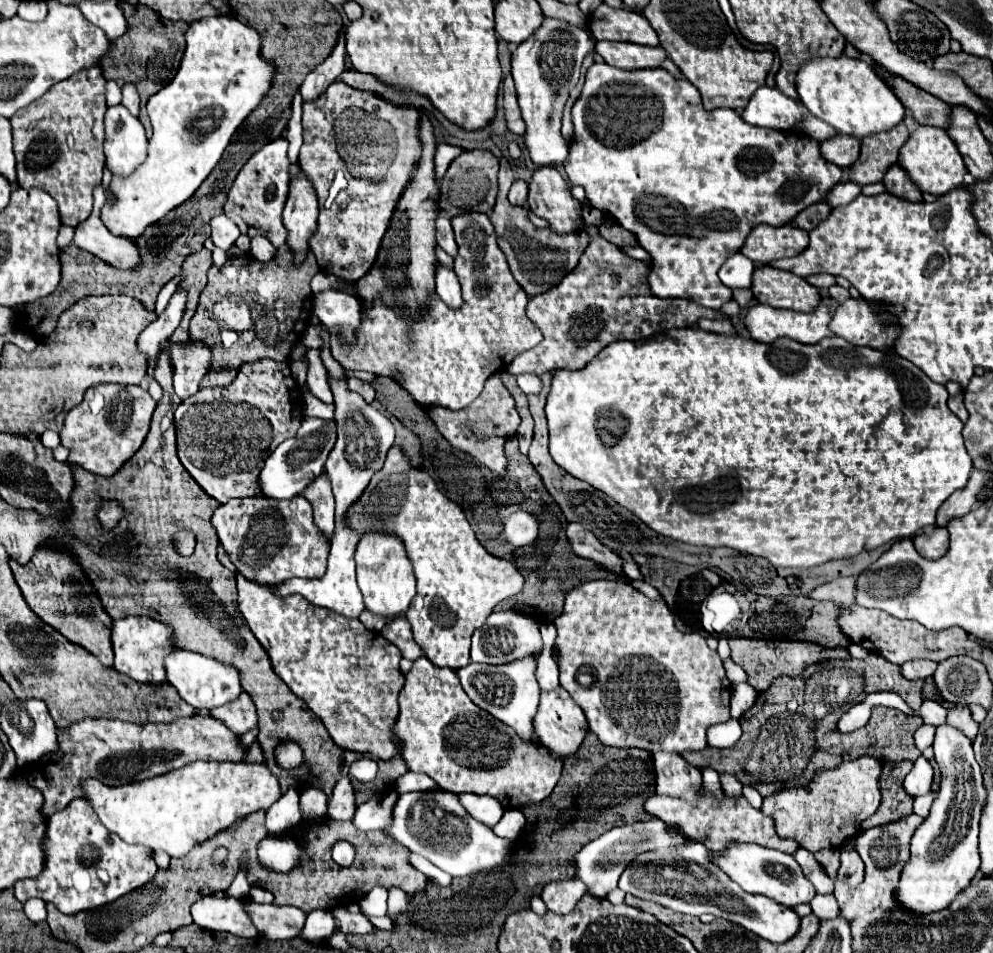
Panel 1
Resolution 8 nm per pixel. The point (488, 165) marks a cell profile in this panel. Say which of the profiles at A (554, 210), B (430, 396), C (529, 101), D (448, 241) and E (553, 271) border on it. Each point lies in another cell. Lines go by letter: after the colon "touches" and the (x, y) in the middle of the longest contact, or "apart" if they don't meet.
A: apart
B: touches (470, 211)
C: apart
D: touches (447, 213)
E: touches (497, 187)

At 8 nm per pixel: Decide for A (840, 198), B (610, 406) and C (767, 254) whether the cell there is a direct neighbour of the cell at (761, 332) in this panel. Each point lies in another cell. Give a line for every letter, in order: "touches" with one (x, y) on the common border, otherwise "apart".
A: apart
B: touches (790, 338)
C: apart

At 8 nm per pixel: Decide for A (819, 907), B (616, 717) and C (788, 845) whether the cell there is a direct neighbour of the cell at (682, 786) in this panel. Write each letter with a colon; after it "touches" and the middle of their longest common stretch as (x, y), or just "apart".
A: apart
B: touches (665, 751)
C: touches (680, 797)

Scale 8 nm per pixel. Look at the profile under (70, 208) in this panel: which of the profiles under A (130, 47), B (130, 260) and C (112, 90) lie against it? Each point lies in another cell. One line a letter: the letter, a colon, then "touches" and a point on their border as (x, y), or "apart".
A: touches (102, 72)
B: touches (91, 208)
C: touches (104, 93)

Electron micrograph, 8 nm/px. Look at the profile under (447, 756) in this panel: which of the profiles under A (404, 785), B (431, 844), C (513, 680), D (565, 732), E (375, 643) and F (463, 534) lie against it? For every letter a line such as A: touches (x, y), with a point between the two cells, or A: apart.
A: touches (425, 774)
B: touches (448, 790)
C: touches (489, 712)
D: touches (551, 750)
E: touches (397, 716)
F: touches (437, 664)

